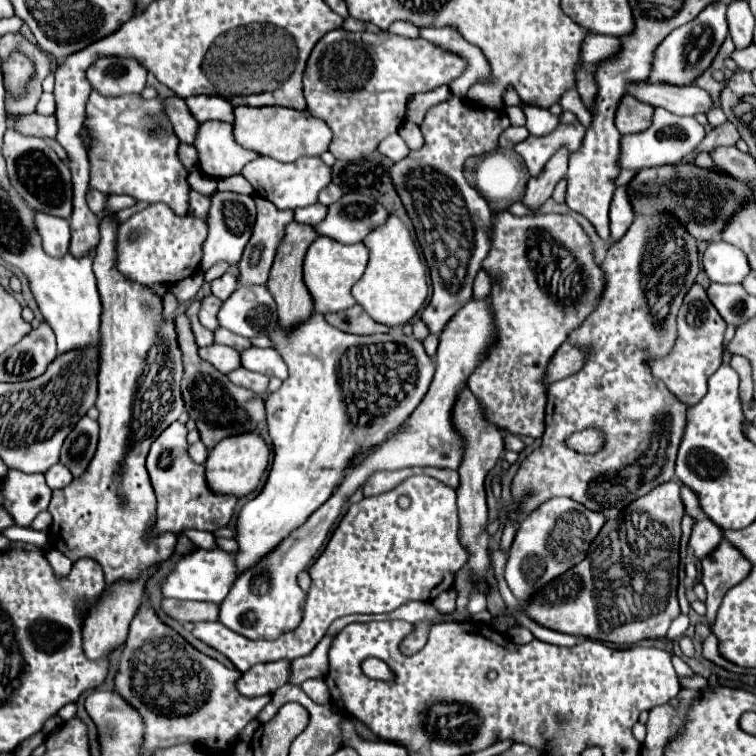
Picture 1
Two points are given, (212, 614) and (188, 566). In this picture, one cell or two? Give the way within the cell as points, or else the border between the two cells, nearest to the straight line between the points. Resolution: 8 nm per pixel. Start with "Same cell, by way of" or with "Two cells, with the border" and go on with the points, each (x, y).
Two cells, with the border (163, 597), (177, 598), (180, 600), (213, 602), (214, 604), (220, 605)

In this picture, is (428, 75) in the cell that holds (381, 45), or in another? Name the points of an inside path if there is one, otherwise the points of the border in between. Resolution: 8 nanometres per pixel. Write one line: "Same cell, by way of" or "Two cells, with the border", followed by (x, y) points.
Same cell, by way of (386, 57), (404, 75)

